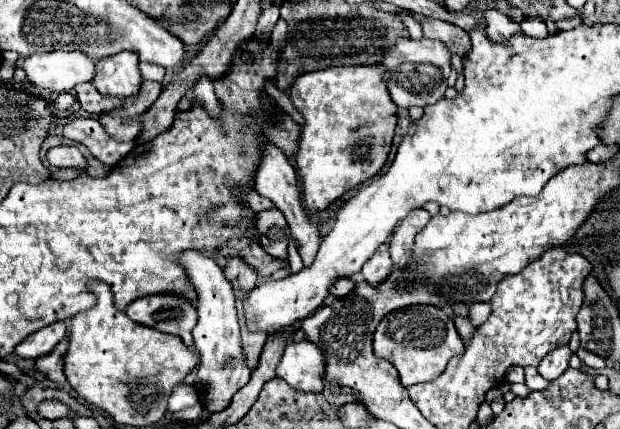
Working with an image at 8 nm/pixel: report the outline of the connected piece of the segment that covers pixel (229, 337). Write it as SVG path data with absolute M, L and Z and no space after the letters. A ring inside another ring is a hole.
M185 251L179 257L179 261L183 263L183 267L197 291L197 297L199 297L195 303L199 321L193 329L193 339L195 339L195 347L201 355L201 363L199 363L195 387L197 387L197 393L201 393L203 407L207 411L215 413L229 405L231 397L249 381L249 375L251 375L251 369L247 367L245 357L243 357L233 287L225 279L221 267L215 261L211 261L209 257L201 255L199 251Z

